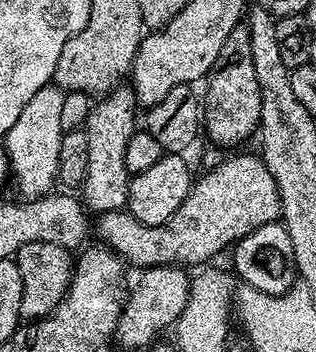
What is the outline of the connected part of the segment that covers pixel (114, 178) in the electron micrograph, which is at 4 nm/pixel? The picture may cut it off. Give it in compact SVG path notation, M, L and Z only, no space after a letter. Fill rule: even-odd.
M128 85L116 87L107 97L95 100L92 104L90 117L82 128L86 133L90 152L90 166L82 188L82 202L89 212L119 211L128 206L130 176L126 169L126 144L138 130L136 111L138 112L136 93Z

